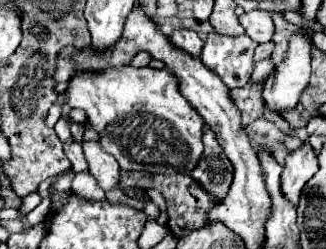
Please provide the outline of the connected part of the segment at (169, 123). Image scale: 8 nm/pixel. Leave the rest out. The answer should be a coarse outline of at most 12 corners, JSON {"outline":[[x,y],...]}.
{"outline":[[79,69],[63,97],[123,171],[187,173],[205,121],[167,69]]}

